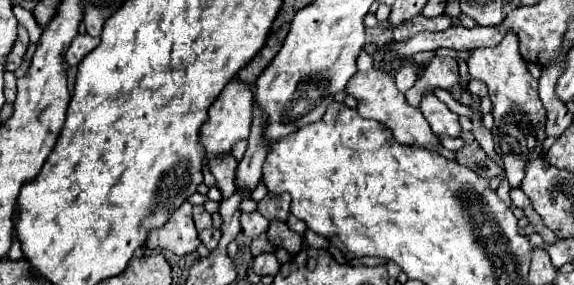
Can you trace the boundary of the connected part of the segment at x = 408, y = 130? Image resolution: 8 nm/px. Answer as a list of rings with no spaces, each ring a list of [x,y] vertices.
[[[372,69],[368,73],[356,73],[350,81],[348,81],[348,87],[346,91],[350,95],[354,95],[358,99],[358,113],[360,117],[366,117],[366,119],[374,119],[378,121],[380,125],[392,129],[392,135],[394,139],[398,139],[398,143],[404,143],[404,145],[416,145],[420,149],[426,149],[430,153],[440,153],[442,149],[442,143],[440,139],[434,135],[434,131],[430,129],[428,121],[424,119],[424,115],[418,111],[418,107],[412,107],[404,93],[400,93],[394,85],[394,77],[390,77],[388,73],[382,73],[378,69]]]

